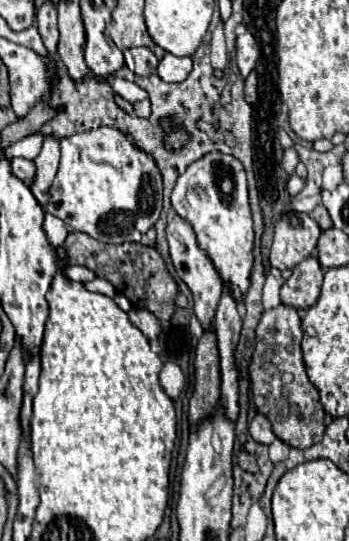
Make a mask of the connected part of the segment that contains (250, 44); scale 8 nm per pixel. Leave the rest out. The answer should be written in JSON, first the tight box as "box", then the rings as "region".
{"box":[237,33,261,79],"region":[[[243,33],[237,37],[237,67],[243,79],[255,69],[259,55],[261,55],[259,45],[251,33]]]}

